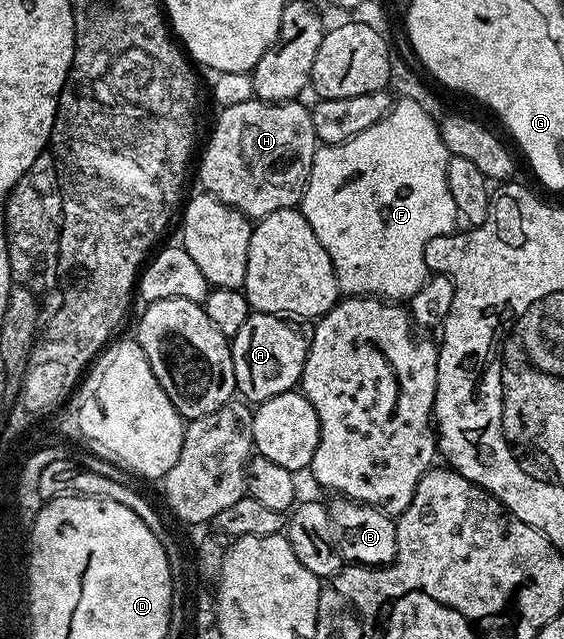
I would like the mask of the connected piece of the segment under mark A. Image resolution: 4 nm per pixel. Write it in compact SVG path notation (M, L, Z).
M253 311L250 312L247 323L243 323L243 327L239 327L237 334L231 338L237 393L246 402L260 403L280 393L287 393L298 388L309 350L309 337L306 334L301 334L292 324L296 325L292 320L276 313Z

